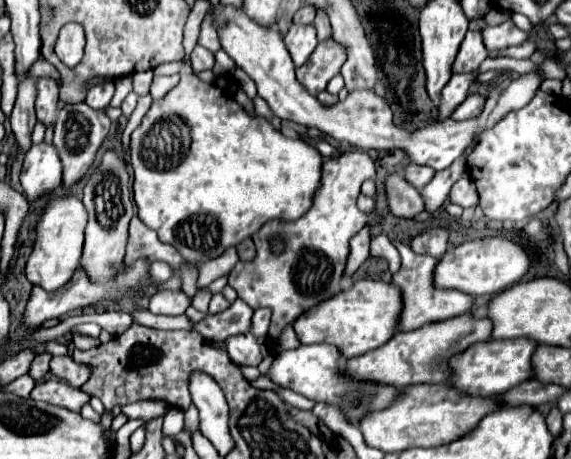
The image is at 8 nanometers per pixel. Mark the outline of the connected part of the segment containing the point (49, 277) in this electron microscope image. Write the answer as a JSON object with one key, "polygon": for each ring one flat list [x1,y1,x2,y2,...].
{"polygon":[[75,193,51,197,35,227,35,245,27,261,27,279,33,285,43,285,47,291,59,289,75,273,83,251,83,229,87,225,87,211]]}

